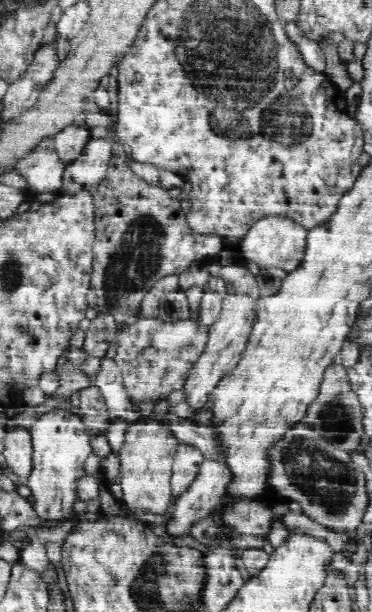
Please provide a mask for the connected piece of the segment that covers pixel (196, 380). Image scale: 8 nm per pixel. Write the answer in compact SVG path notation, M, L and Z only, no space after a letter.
M229 294L224 299L221 317L210 327L205 351L191 368L183 387L185 400L195 408L203 407L209 399L213 398L219 382L235 369L241 359L247 337L251 333L253 301L253 298L242 297L238 294Z

